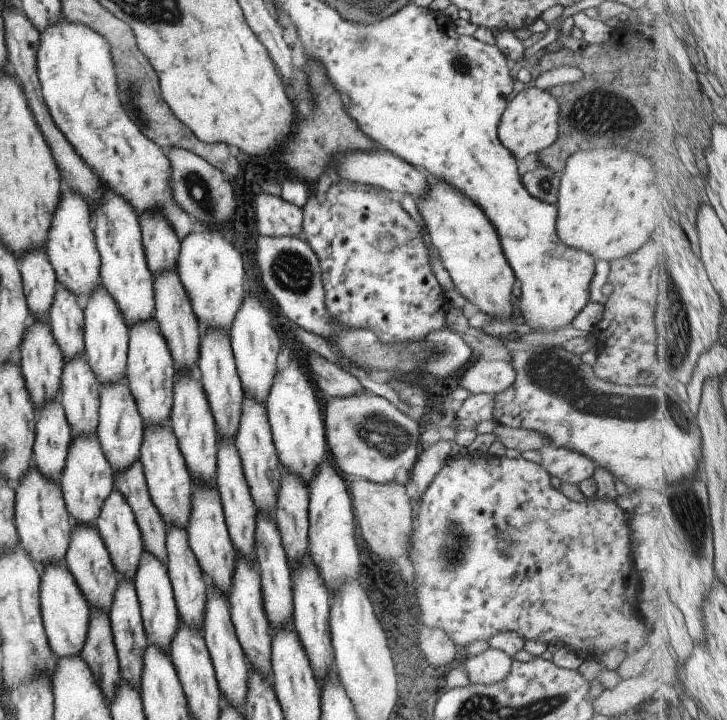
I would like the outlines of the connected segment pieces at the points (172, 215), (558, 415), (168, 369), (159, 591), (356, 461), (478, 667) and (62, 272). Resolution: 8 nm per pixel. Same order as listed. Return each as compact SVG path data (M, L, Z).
M62 18L60 22L42 30L38 54L36 54L36 66L44 102L48 106L48 112L52 114L52 120L60 132L72 142L74 150L80 154L86 166L96 174L101 184L108 186L112 192L120 194L122 198L126 198L130 206L136 210L138 218L142 216L142 212L160 210L172 224L174 236L179 241L190 236L190 232L198 226L198 223L180 208L180 204L172 196L172 190L170 190L172 166L166 153L150 138L146 138L145 134L142 134L137 123L122 108L122 102L118 96L118 78L116 78L112 50L108 41L84 24L68 22L66 18Z
M530 346L529 351L513 350L510 354L508 364L512 364L516 380L510 388L493 396L492 420L496 420L498 425L544 434L550 445L588 456L596 468L608 470L614 480L623 482L628 488L644 486L644 470L653 490L656 478L660 476L672 476L672 482L682 482L686 478L696 478L702 472L704 436L697 412L695 408L688 408L679 385L671 381L620 386L598 378L590 364L582 363L581 355L562 346Z
M154 317L150 320L138 320L134 324L130 324L128 329L128 354L126 379L128 388L136 400L138 412L142 416L144 428L148 428L150 424L164 424L170 422L170 414L172 414L173 396L176 374L176 362L172 360L170 348L166 338L162 336L158 323Z
M143 550L138 570L136 570L134 588L136 588L136 594L138 595L138 604L140 604L140 614L142 615L142 624L146 633L147 646L150 646L150 644L158 646L160 650L164 650L168 656L171 656L170 644L172 644L172 640L174 640L174 636L178 632L180 622L166 564L162 560L158 560L154 554Z
M364 390L364 394L350 398L321 398L326 428L326 444L335 467L349 480L351 477L365 478L376 484L388 484L395 481L398 470L410 473L421 451L420 432L422 424L408 418L394 403L386 398Z
M489 647L482 654L467 657L461 665L472 684L498 684L510 674L512 661L508 654Z
M66 186L52 214L52 226L46 236L45 253L54 269L57 286L70 290L82 304L90 296L90 292L101 285L101 258L95 242L88 202L82 198L82 194Z

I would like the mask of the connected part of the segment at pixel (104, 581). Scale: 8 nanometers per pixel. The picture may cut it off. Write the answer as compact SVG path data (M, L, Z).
M75 524L72 530L72 538L70 539L70 546L66 552L65 563L68 570L72 572L78 588L82 590L84 598L88 600L88 608L102 608L106 614L110 612L112 600L114 600L114 592L118 588L118 576L110 554L104 546L104 540L98 532L95 525L86 526L86 524Z

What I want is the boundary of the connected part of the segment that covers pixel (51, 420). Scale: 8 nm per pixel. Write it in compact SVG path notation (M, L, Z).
M59 398L46 402L36 411L33 465L50 482L59 484L66 466L68 448L72 442L72 428L66 420Z

